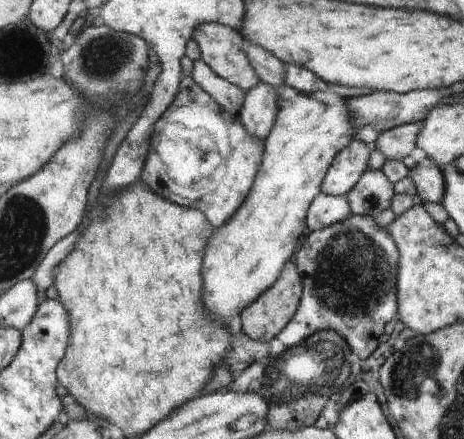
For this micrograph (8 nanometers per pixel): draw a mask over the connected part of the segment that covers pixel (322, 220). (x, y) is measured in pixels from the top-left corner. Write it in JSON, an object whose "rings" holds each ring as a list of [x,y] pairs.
{"rings":[[[321,193],[307,212],[307,226],[310,231],[318,231],[328,226],[340,224],[349,215],[352,207],[345,195],[330,195]]]}

